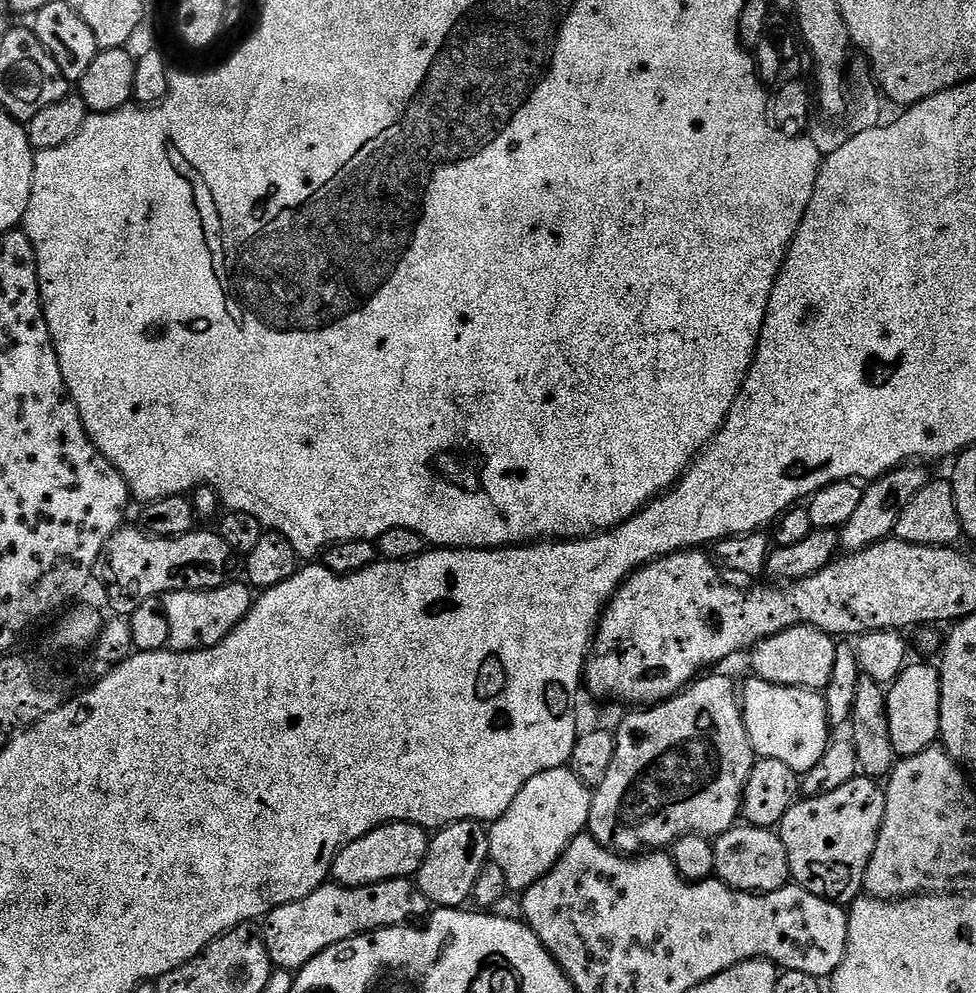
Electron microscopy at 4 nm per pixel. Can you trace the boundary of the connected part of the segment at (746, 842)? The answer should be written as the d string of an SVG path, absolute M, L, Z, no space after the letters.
M734 826L714 840L715 875L723 884L729 884L740 892L773 892L789 883L792 871L786 858L786 846L780 841L779 831L771 828L754 828L751 826Z

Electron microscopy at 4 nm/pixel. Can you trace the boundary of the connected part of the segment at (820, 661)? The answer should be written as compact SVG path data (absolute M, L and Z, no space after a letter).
M797 624L778 634L768 636L751 649L752 668L755 679L771 684L781 684L787 688L810 688L823 690L834 674L834 654L837 641L811 624Z

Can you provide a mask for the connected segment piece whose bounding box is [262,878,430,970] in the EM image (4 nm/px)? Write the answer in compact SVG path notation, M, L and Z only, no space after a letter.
M411 879L387 880L381 884L371 884L365 888L341 888L335 882L325 883L323 888L314 890L298 902L273 908L263 917L262 935L264 945L270 954L273 965L280 970L299 970L305 968L318 954L330 946L351 936L361 936L363 932L373 932L375 928L395 928L409 923L411 916L424 916L430 911L428 899L420 892Z

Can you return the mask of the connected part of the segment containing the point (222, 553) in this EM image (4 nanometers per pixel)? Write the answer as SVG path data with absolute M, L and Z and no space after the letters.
M122 526L113 534L104 547L104 553L100 556L98 576L104 579L108 592L120 604L135 606L142 600L155 600L163 597L165 592L181 592L182 590L206 590L207 588L221 588L229 579L228 563L234 560L234 553L222 542L219 531L203 532L197 530L188 532L185 536L170 538L158 538L145 532L139 526Z

